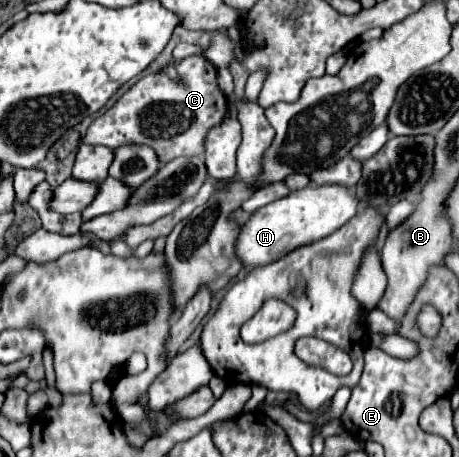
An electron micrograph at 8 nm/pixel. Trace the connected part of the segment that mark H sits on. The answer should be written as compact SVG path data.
M329 184L329 186L307 186L291 192L289 196L275 200L253 212L251 220L243 226L243 232L237 238L237 252L245 266L263 266L279 260L287 252L317 242L341 226L345 226L357 214L359 200L349 194L347 186Z

